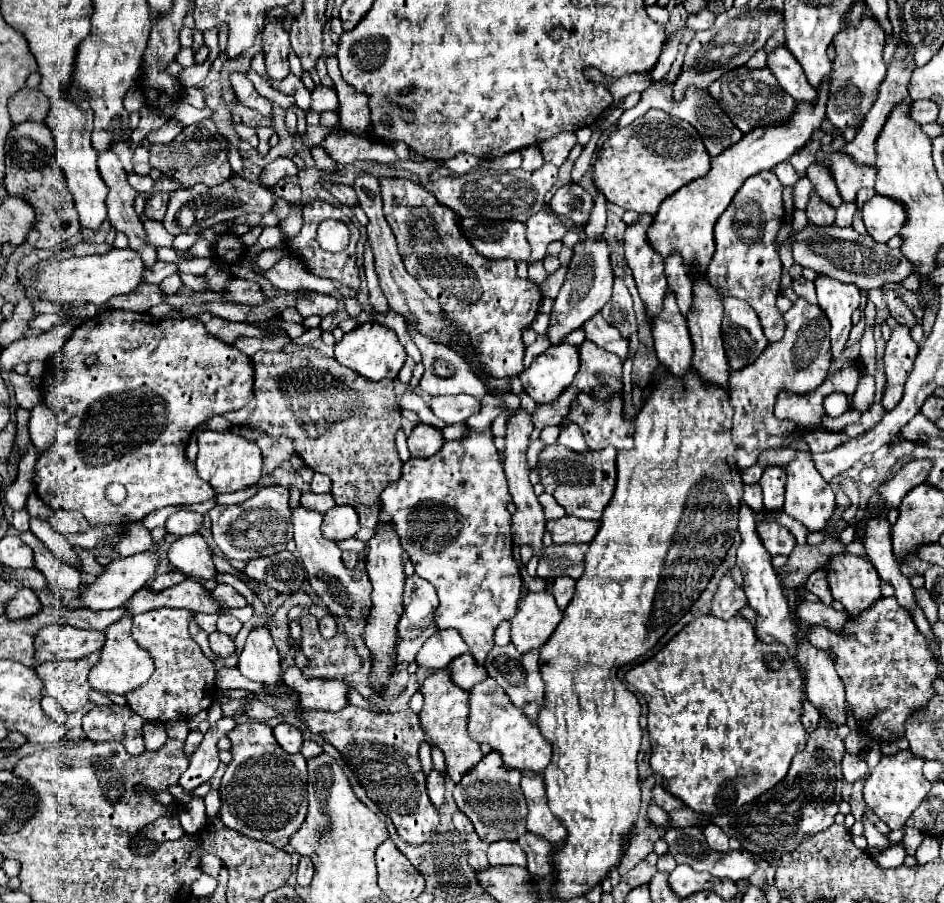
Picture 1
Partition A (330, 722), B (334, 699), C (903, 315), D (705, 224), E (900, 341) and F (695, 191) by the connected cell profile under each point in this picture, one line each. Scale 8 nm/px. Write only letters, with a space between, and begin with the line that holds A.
A
B
C
D F
E

